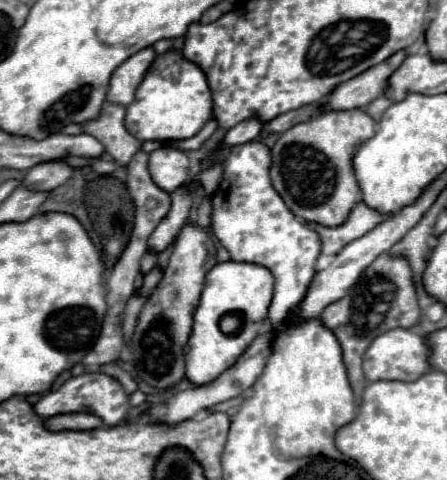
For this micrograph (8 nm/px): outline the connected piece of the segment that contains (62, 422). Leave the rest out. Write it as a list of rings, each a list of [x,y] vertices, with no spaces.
[[[59,414],[45,420],[47,430],[95,430],[101,428],[103,422],[95,414]]]

